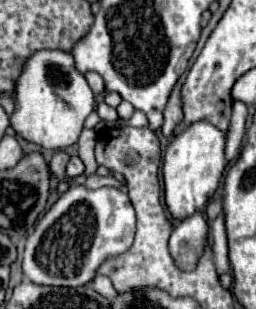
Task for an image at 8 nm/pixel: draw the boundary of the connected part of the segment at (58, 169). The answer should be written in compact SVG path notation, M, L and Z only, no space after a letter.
M59 150L59 152L55 152L53 160L49 162L49 166L51 166L51 172L53 172L55 176L63 178L63 176L65 176L65 166L67 166L67 162L69 162L69 154L67 154L65 150Z

